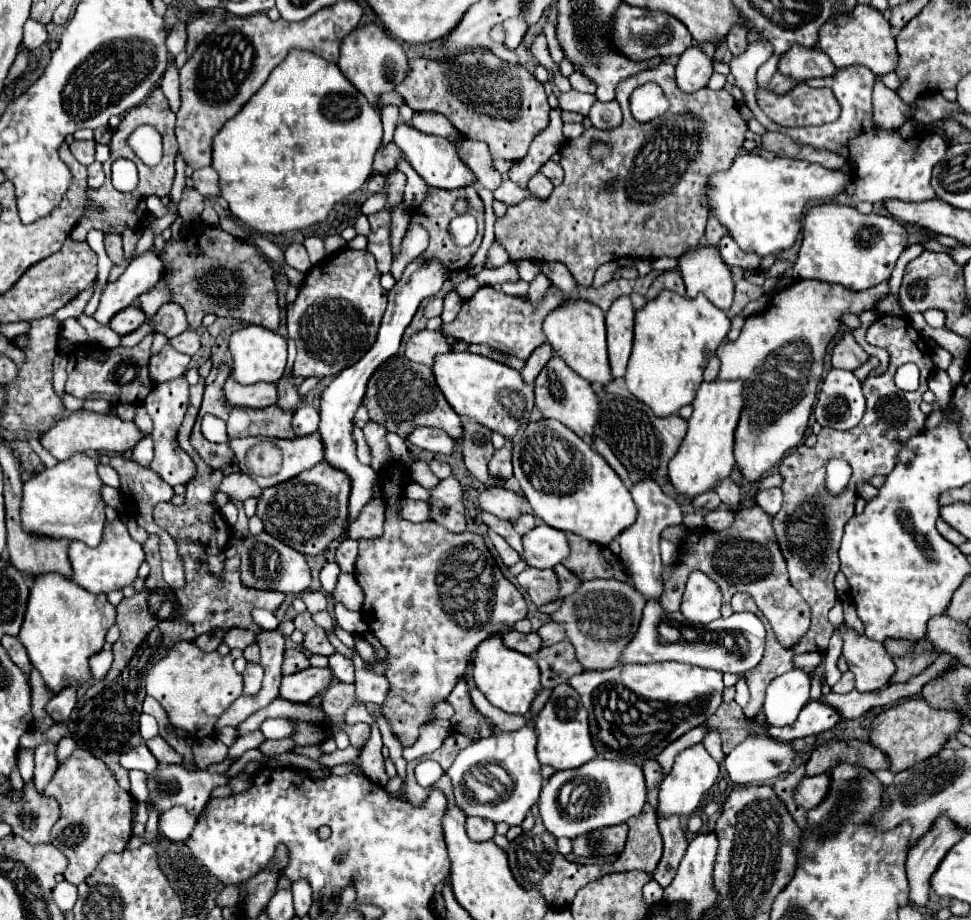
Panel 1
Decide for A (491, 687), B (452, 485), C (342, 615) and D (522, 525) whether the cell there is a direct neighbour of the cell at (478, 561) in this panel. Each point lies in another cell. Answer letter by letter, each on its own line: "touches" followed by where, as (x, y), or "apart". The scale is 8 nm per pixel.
A: touches (481, 642)
B: touches (447, 528)
C: touches (364, 620)
D: apart

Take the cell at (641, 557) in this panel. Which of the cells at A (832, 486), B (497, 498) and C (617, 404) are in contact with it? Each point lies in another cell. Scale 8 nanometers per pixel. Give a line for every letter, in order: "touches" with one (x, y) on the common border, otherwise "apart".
A: apart
B: apart
C: touches (646, 478)

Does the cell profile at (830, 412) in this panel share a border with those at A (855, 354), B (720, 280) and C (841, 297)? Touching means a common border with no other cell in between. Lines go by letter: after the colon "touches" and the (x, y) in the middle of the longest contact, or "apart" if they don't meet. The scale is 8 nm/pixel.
A: touches (843, 368)
B: apart
C: touches (815, 399)

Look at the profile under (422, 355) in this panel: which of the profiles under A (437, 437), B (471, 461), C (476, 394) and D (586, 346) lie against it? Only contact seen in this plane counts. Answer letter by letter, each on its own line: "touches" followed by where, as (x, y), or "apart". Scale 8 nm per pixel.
A: apart
B: apart
C: touches (439, 354)
D: apart

